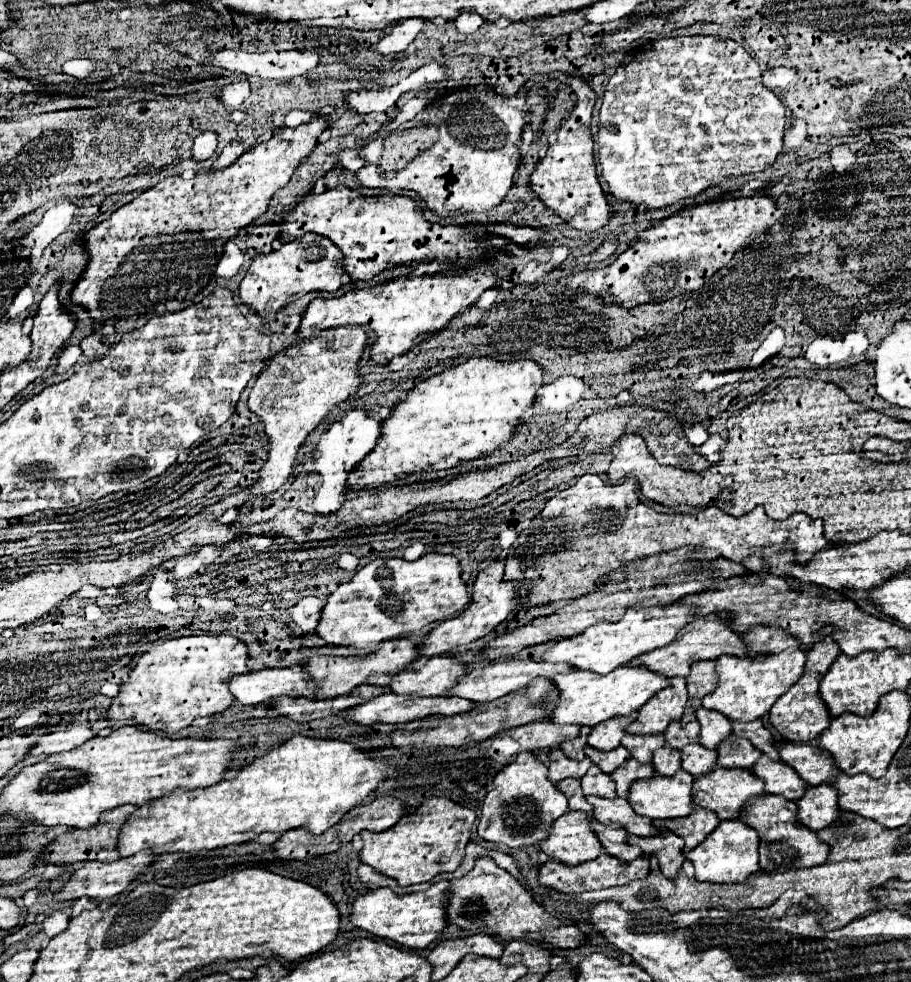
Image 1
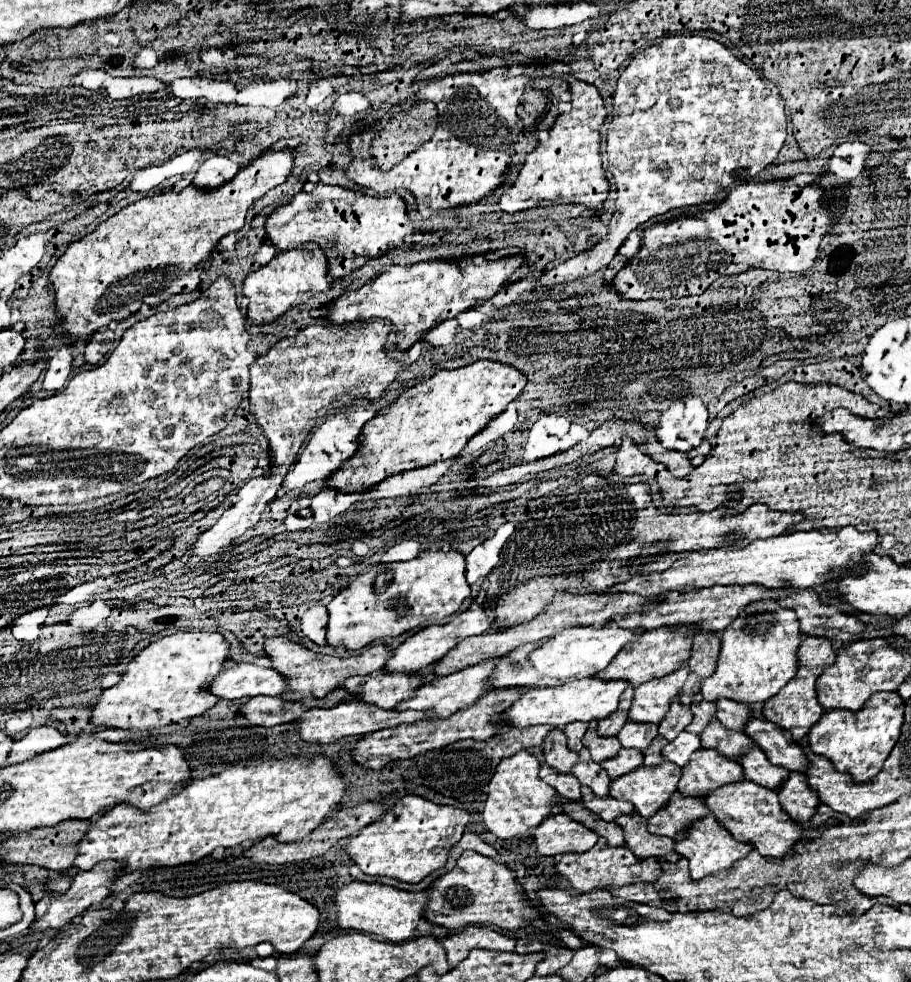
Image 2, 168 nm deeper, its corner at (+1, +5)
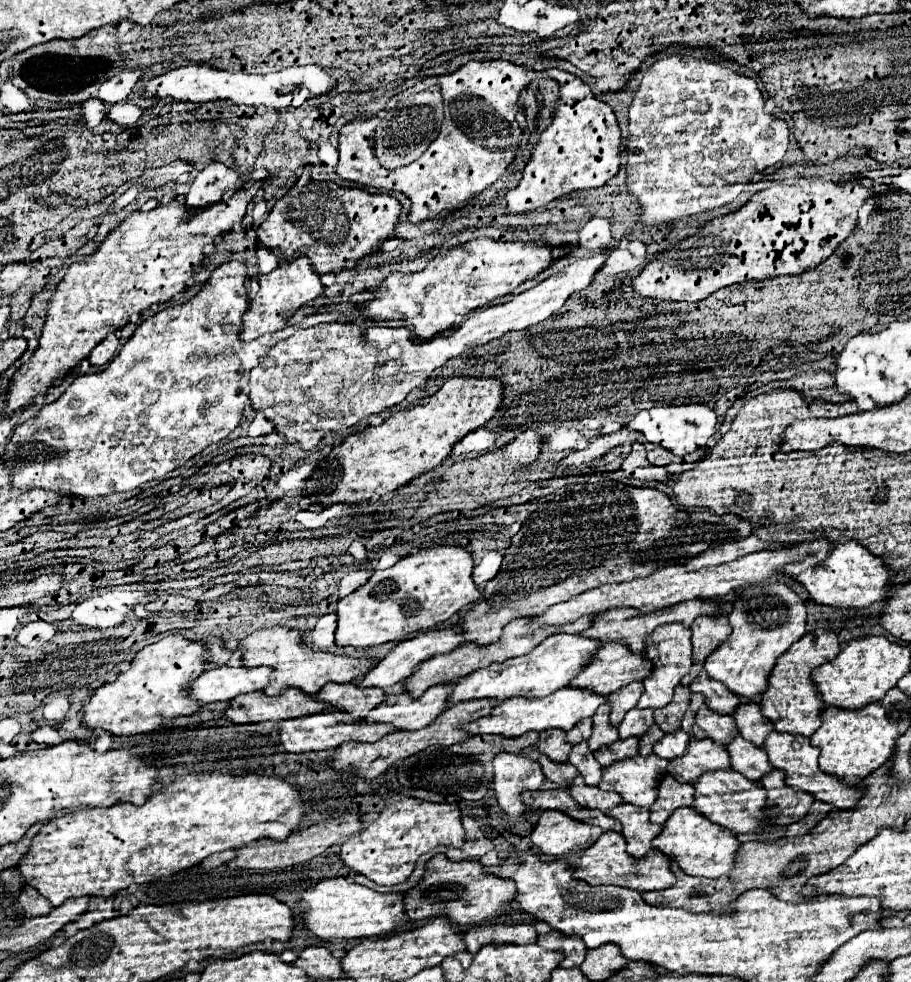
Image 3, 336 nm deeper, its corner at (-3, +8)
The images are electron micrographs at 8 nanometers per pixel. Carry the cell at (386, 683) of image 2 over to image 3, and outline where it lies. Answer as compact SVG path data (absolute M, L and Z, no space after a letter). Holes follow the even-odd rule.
M326 684L316 696L316 700L328 704L334 710L350 712L354 716L364 716L378 704L382 704L384 690L378 688L358 688L356 684Z

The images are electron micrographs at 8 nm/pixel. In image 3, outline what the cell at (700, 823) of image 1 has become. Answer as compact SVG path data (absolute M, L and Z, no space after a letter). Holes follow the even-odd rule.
M666 774L658 784L656 802L650 806L650 822L664 824L676 808L692 806L692 802L694 802L694 786L680 784L674 776Z

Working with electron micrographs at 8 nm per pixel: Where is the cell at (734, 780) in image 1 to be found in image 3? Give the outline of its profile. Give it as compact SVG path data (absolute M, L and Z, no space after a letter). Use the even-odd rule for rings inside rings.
M690 738L686 752L680 758L670 760L668 774L672 774L678 782L696 782L698 776L712 770L730 768L730 756L722 744L714 744L710 738Z

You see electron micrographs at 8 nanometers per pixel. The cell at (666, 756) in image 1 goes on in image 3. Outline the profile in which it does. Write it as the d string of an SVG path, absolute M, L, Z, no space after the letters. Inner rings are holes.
M652 724L652 726L640 736L640 754L642 754L642 756L650 756L650 754L652 754L652 746L654 746L662 736L664 736L664 732L662 732L656 724Z

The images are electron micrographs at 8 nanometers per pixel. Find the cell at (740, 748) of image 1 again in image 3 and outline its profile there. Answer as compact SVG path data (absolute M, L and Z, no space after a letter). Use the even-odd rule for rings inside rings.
M702 704L702 708L696 712L694 726L692 726L692 736L710 738L716 744L728 744L734 734L738 734L738 730L736 730L736 724L734 724L732 716L716 714L706 704Z

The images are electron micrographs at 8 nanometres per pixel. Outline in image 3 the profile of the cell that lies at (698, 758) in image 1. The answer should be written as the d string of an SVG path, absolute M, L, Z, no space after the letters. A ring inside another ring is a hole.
M676 730L676 732L664 734L664 738L654 744L652 752L656 756L660 756L660 758L672 760L676 756L682 756L682 752L686 750L688 742L690 742L690 734L688 732L682 732L682 730Z

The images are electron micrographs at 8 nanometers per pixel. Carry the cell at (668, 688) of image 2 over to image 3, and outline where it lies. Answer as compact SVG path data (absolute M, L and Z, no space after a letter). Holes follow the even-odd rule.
M672 622L672 624L664 624L660 628L656 628L652 632L652 636L648 636L646 640L646 648L642 652L642 656L646 656L646 660L652 662L652 672L650 676L644 680L644 694L638 700L638 708L662 708L672 700L674 688L680 684L682 676L690 672L692 666L692 644L690 644L690 628L686 628L680 622Z

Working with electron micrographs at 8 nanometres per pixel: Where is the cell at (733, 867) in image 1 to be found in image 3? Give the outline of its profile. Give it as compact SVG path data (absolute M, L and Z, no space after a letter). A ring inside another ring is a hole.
M678 808L674 814L670 814L652 846L664 852L668 858L676 860L682 872L686 872L688 876L720 878L734 868L734 858L740 842L730 830L706 820L702 814L692 812L692 808Z

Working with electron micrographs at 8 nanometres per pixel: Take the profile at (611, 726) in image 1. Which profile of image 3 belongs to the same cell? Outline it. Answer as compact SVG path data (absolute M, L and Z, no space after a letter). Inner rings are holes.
M632 682L632 684L628 684L628 686L616 690L616 692L612 692L608 696L608 702L612 704L610 722L614 726L618 726L624 720L626 712L636 706L636 702L638 702L638 698L640 698L642 692L644 692L644 684L642 682Z

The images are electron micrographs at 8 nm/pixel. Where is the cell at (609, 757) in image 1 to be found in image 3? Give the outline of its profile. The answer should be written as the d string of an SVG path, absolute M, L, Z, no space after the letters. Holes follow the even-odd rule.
M604 702L604 704L596 710L596 714L592 716L594 728L592 728L592 736L588 738L588 748L590 748L590 750L598 750L598 748L602 748L602 746L606 746L606 744L612 744L614 740L620 738L616 726L612 726L612 724L608 722L608 714L606 714L606 712L610 712L610 704L608 704L608 702Z

